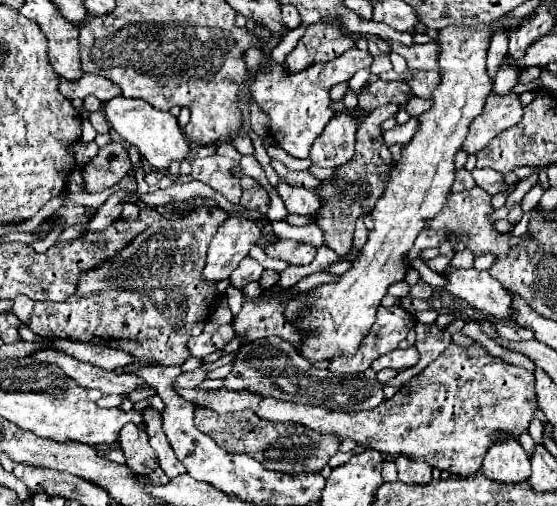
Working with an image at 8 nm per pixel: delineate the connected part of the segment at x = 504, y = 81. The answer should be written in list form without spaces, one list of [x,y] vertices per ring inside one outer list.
[[[502,63],[498,73],[496,73],[496,79],[494,79],[494,93],[496,95],[506,95],[510,93],[510,89],[516,85],[516,73],[518,73],[518,67],[516,65],[510,65],[510,63]]]

